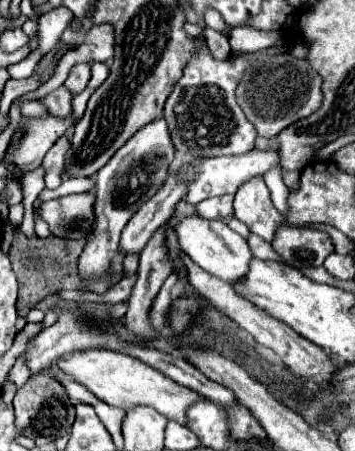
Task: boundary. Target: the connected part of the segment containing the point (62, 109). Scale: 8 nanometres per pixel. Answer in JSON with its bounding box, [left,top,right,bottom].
[37,85,71,119]

